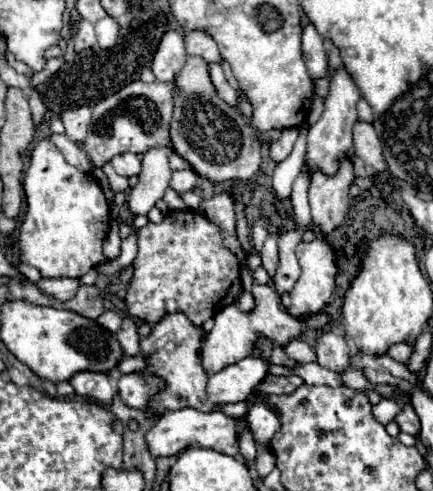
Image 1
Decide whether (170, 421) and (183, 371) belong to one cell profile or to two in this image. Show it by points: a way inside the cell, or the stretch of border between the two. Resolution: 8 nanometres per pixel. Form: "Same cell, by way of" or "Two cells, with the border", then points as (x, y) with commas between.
Two cells, with the border (160, 415), (169, 410), (183, 408), (194, 408), (199, 410), (199, 412), (206, 413), (214, 412), (219, 408)

